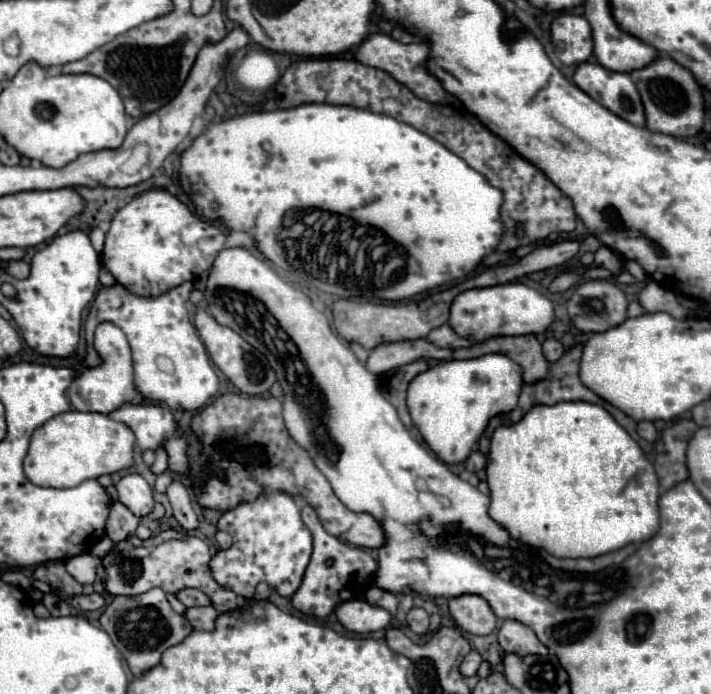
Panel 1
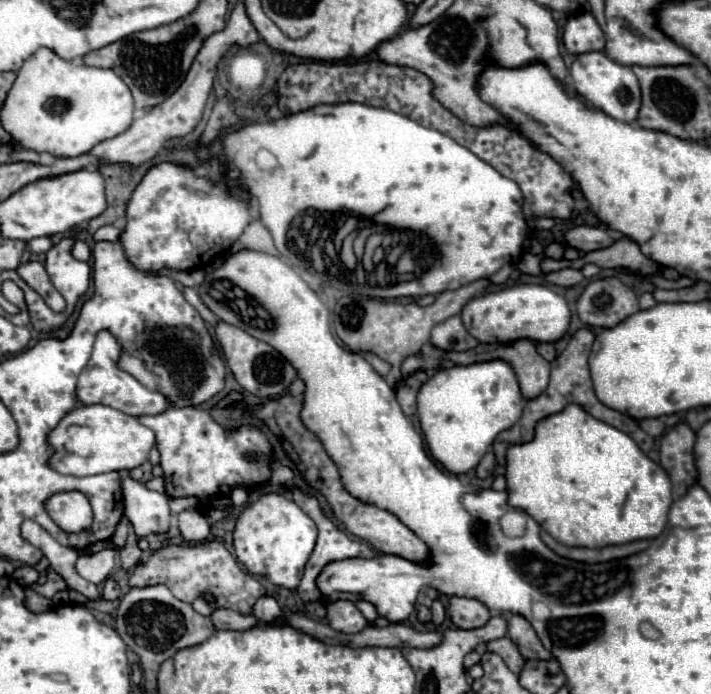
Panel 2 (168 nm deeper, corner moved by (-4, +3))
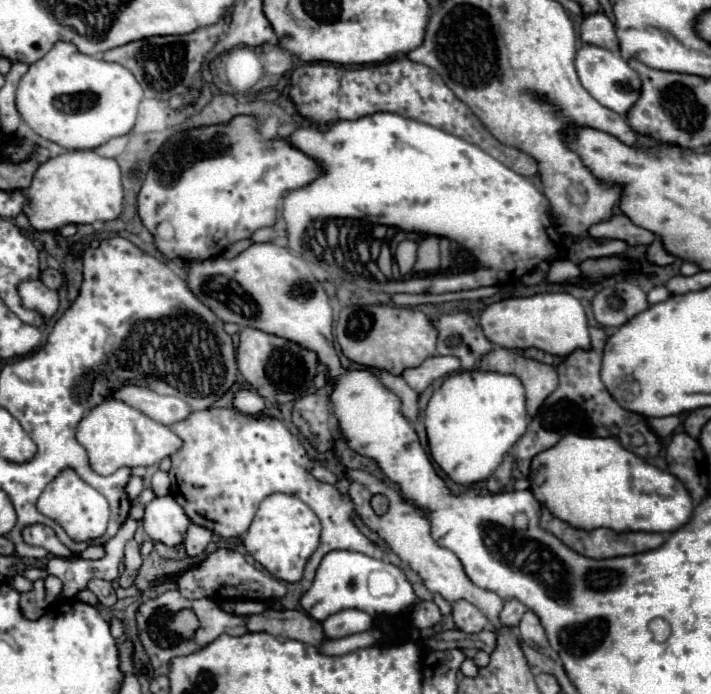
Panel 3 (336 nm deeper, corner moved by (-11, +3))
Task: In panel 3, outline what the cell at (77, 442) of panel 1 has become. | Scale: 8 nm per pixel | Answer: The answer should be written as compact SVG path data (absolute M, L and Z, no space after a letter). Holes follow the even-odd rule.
M104 400L96 408L92 408L88 416L84 416L78 424L76 440L86 448L90 468L96 474L104 476L114 474L122 466L134 468L158 464L162 458L180 448L180 438L168 426L150 420L140 410L118 400Z

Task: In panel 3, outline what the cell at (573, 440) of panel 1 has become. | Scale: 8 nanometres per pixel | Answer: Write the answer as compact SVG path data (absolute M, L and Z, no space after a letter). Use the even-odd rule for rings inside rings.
M570 432L570 436L566 434L558 444L532 458L528 480L534 498L542 506L546 506L552 516L580 530L612 528L616 532L622 532L626 528L626 530L640 530L640 532L674 532L688 522L694 508L688 490L680 480L676 480L676 476L648 464L638 454L626 450L616 436L592 438L592 436L580 436L576 432Z

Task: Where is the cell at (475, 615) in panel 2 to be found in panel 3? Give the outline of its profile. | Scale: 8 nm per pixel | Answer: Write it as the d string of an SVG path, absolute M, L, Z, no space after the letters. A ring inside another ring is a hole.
M458 600L452 606L452 616L462 632L480 632L488 626L488 618L470 602Z

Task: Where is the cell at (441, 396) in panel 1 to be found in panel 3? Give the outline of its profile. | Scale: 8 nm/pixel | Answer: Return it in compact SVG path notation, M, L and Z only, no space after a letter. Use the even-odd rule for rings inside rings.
M464 370L448 376L424 410L430 454L446 476L458 484L486 480L498 468L504 454L526 432L528 420L520 378L480 370Z

